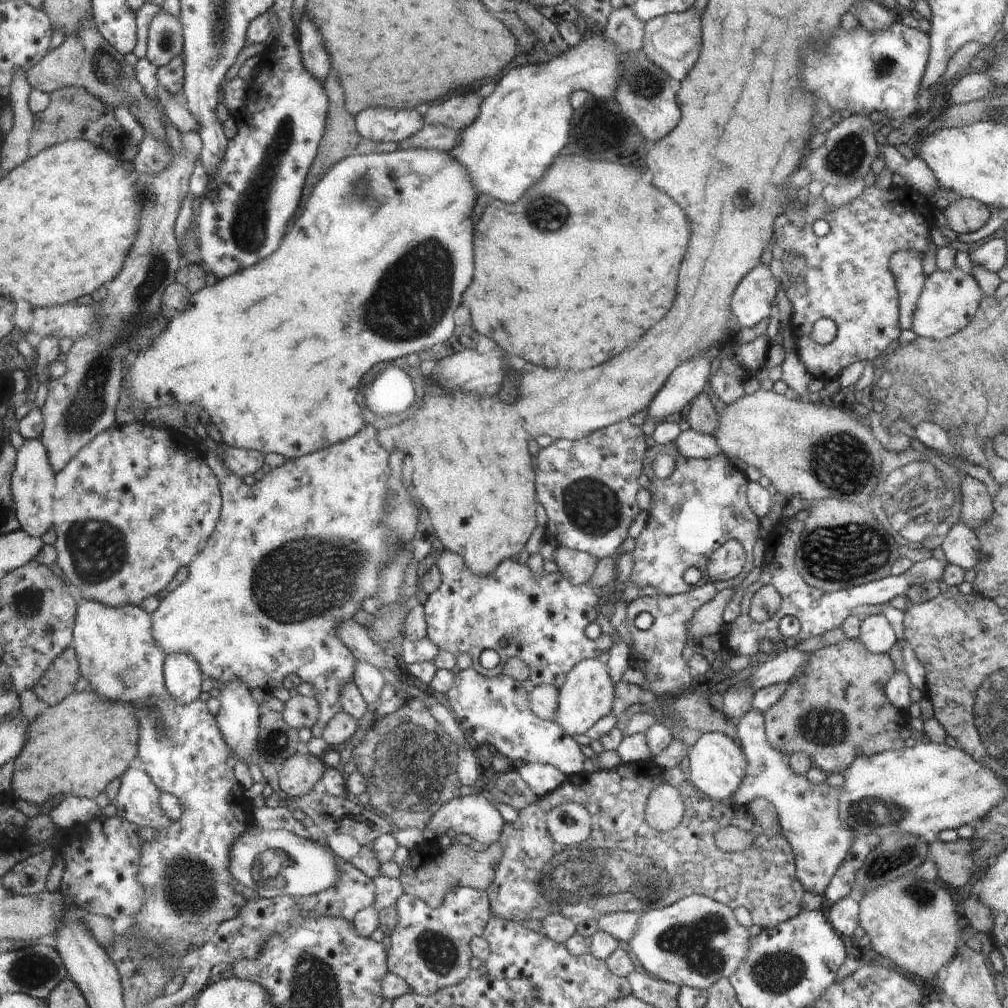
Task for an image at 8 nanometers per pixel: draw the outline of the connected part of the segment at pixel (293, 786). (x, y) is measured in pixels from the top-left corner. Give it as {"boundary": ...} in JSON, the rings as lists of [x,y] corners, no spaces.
{"boundary":[[[308,752],[293,754],[278,769],[279,785],[289,797],[303,797],[312,790],[312,786],[322,780],[324,766],[318,757]]]}

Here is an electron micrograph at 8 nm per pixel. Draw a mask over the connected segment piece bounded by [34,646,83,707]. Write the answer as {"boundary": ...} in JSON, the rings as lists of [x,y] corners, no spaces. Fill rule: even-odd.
{"boundary":[[[72,646],[54,662],[34,689],[50,707],[56,706],[78,690],[81,676],[83,674],[80,657]]]}

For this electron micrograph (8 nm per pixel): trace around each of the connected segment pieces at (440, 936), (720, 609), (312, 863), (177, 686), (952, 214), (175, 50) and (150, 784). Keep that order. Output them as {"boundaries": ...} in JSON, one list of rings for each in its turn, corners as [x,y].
{"boundaries":[[[[458,887],[450,890],[443,897],[442,906],[431,907],[427,902],[416,898],[415,894],[405,892],[396,902],[398,912],[398,925],[388,935],[390,950],[388,951],[388,972],[396,974],[407,981],[412,992],[422,996],[430,996],[438,990],[454,986],[468,977],[468,962],[470,962],[471,941],[474,936],[481,936],[490,921],[489,894],[486,891],[479,891],[472,887]]],[[[731,588],[717,591],[712,600],[696,610],[696,614],[688,624],[689,629],[687,632],[698,636],[698,638],[718,633],[720,626],[723,624],[724,609],[728,606],[728,602],[732,600],[735,591],[736,589]]],[[[254,828],[232,844],[232,878],[259,897],[284,895],[307,897],[331,888],[340,879],[340,867],[330,847],[313,839],[300,838],[287,830],[265,831]]],[[[172,654],[165,666],[166,682],[170,694],[182,702],[191,705],[202,696],[204,672],[200,662],[190,654]]],[[[961,198],[951,201],[943,213],[948,228],[958,234],[964,234],[982,228],[990,219],[991,212],[992,210],[982,202]]],[[[163,9],[158,14],[158,18],[152,22],[152,28],[150,28],[148,59],[159,68],[168,66],[174,58],[184,54],[185,42],[184,24],[182,24],[181,16],[176,17]]],[[[132,767],[124,774],[122,782],[117,798],[118,814],[139,826],[170,830],[175,821],[164,812],[163,792],[149,772]]]]}

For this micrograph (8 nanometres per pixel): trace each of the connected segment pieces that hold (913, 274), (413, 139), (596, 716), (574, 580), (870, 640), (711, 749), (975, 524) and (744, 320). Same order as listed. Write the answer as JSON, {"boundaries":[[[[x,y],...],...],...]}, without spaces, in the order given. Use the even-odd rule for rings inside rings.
{"boundaries":[[[[898,250],[890,258],[890,269],[899,286],[900,326],[904,330],[910,330],[916,312],[916,302],[922,294],[926,280],[920,254],[914,250]]],[[[425,124],[422,130],[401,142],[398,148],[434,148],[440,152],[448,152],[454,150],[458,142],[460,142],[460,130],[444,128],[440,124],[436,126]]],[[[598,658],[584,659],[567,674],[564,684],[558,689],[558,708],[556,708],[556,724],[568,734],[584,734],[590,726],[594,726],[600,718],[608,715],[612,708],[612,680],[608,676],[606,665]]],[[[555,546],[553,555],[559,572],[574,586],[587,585],[599,561],[599,558],[587,552],[564,546]]],[[[868,615],[861,618],[859,639],[874,654],[888,652],[892,644],[897,642],[894,638],[894,631],[891,623],[882,615]]],[[[716,731],[701,733],[699,739],[689,747],[688,758],[694,786],[711,802],[730,798],[730,794],[739,790],[740,782],[747,776],[747,759],[743,747],[727,734]]],[[[971,475],[964,478],[963,490],[964,510],[960,520],[970,530],[977,531],[992,518],[992,512],[994,512],[993,493],[988,492],[986,485]]],[[[761,264],[743,278],[731,302],[731,317],[738,320],[738,328],[732,328],[735,335],[741,330],[756,326],[763,318],[771,318],[778,286],[770,267]]]]}

